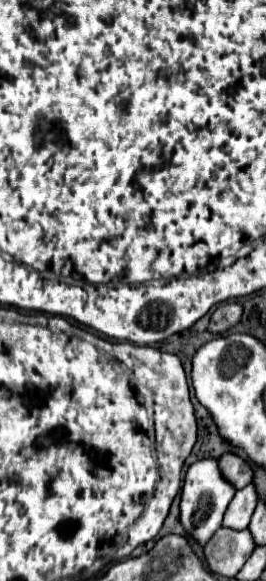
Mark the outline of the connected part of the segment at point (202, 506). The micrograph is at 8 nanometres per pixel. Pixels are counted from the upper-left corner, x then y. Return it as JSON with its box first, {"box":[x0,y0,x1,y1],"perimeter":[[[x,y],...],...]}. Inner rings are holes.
{"box":[180,457,236,545],"perimeter":[[[214,457],[200,459],[194,465],[190,465],[190,469],[186,471],[182,501],[180,501],[180,517],[182,517],[182,525],[186,527],[186,531],[200,545],[204,545],[222,527],[222,517],[224,517],[234,493],[236,493],[234,485],[230,485],[230,481],[226,481],[226,477],[222,477],[222,471],[218,469],[218,459],[214,459]]]}

